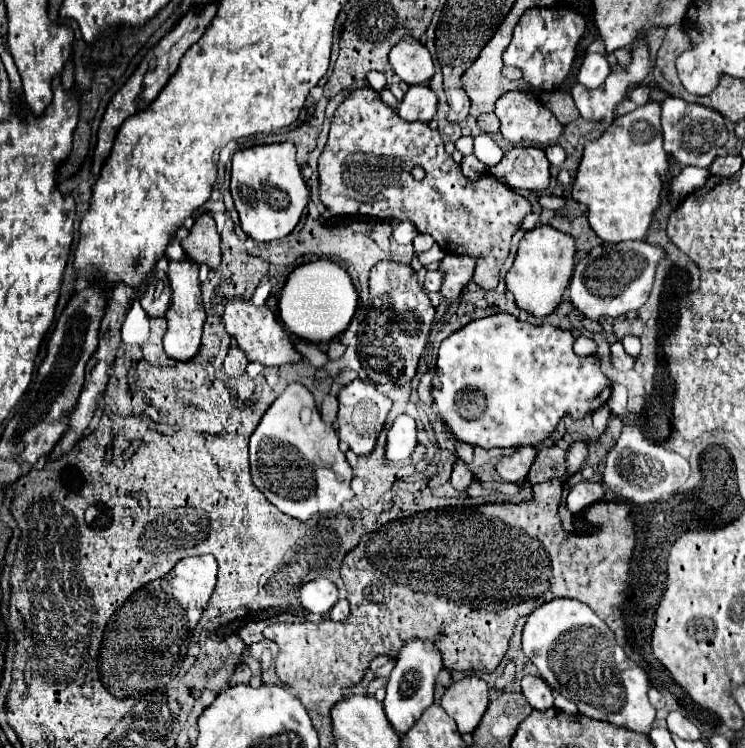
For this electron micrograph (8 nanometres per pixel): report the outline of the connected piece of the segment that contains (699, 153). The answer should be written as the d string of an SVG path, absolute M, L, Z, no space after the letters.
M671 96L663 100L661 108L663 108L661 126L663 126L665 152L673 158L673 162L679 168L685 168L685 166L709 168L729 138L725 118L721 118L721 114L713 108L707 108L701 104L689 104L681 98L671 98Z

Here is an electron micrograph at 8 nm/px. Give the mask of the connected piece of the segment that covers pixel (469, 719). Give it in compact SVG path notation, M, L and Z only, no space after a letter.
M467 676L467 678L461 678L457 680L455 684L451 684L447 688L447 692L443 694L441 698L441 706L443 710L457 722L457 728L459 732L473 732L475 726L479 724L479 720L483 718L487 706L489 706L489 686L485 680L481 680L479 676Z

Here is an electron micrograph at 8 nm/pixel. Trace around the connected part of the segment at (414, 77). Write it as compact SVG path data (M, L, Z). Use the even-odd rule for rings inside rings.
M405 36L389 54L393 72L409 86L427 84L435 72L429 50L415 38Z

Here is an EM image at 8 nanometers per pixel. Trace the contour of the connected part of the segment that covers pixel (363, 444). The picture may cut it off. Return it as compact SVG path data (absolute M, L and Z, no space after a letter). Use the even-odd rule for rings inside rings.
M353 380L351 384L343 386L339 392L339 414L337 414L337 424L339 424L339 438L349 444L349 448L359 454L367 456L375 450L377 436L385 426L385 418L391 410L391 400L377 390L375 384L363 382L363 380Z

